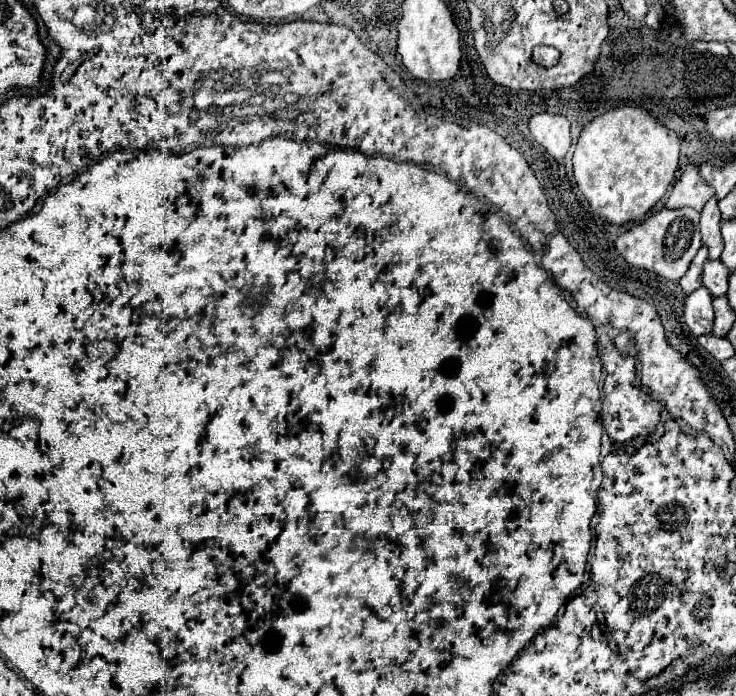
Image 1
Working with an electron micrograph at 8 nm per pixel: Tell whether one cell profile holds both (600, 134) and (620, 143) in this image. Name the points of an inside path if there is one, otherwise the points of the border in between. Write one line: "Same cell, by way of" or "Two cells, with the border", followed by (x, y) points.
Same cell, by way of (610, 142)

